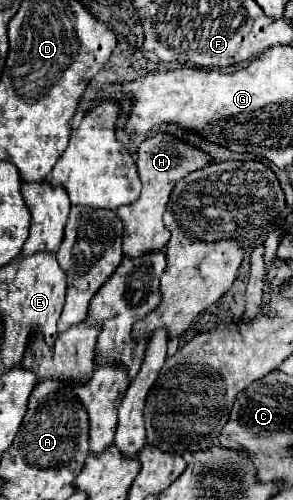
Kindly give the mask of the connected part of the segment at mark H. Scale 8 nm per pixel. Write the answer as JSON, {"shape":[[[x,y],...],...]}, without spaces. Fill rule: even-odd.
{"shape":[[[157,132],[153,136],[149,136],[137,152],[137,170],[139,170],[139,178],[143,184],[141,196],[135,204],[127,206],[127,208],[119,208],[117,216],[123,222],[123,256],[125,258],[137,258],[149,252],[159,252],[165,248],[165,244],[169,242],[167,228],[163,226],[163,212],[165,206],[169,202],[169,194],[173,190],[173,186],[187,176],[189,172],[195,172],[203,166],[209,164],[209,156],[189,144],[181,144],[175,136]]]}

